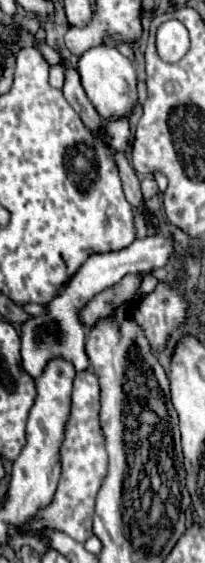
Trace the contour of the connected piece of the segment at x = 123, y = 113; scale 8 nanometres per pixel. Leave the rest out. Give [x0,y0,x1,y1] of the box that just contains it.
[78,46,138,122]

